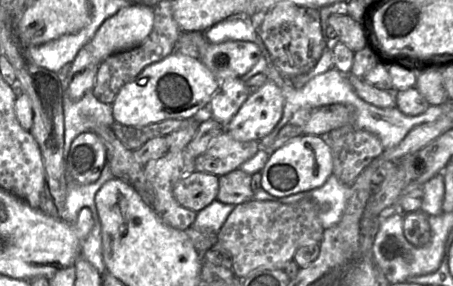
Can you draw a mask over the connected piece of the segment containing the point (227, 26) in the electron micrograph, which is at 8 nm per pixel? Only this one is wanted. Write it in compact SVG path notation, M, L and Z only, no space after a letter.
M230 16L208 28L204 35L211 44L219 44L230 40L256 43L259 45L262 55L270 61L269 53L251 25L249 17Z

